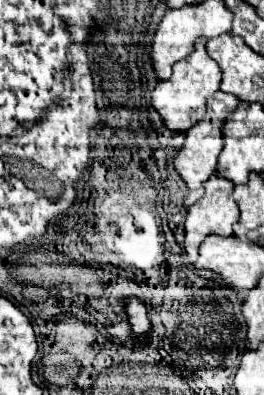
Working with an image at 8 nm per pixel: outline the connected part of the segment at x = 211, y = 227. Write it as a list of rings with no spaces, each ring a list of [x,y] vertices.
[[[212,175],[203,186],[205,189],[203,199],[199,199],[189,209],[187,219],[185,219],[185,257],[187,257],[189,263],[197,261],[199,245],[207,235],[215,233],[215,235],[221,235],[221,237],[229,237],[233,233],[233,223],[237,223],[237,215],[239,215],[237,203],[233,201],[232,196],[235,185],[231,181]]]

